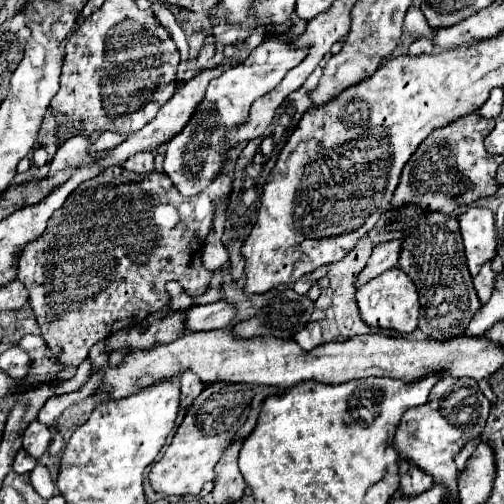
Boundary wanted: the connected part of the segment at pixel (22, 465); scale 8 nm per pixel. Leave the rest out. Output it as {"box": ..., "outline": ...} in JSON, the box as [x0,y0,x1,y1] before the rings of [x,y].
{"box":[12,449,36,473],"outline":[[[20,449],[20,451],[16,453],[16,457],[14,457],[12,469],[14,469],[16,473],[30,473],[30,471],[34,469],[34,465],[36,465],[36,459],[30,457],[24,449]]]}

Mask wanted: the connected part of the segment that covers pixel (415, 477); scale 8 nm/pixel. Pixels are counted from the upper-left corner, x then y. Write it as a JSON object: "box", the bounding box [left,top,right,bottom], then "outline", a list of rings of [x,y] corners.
{"box":[400,463,432,497],"outline":[[[400,463],[400,497],[416,497],[432,489],[432,479],[424,475],[424,471],[418,471],[416,467],[410,467],[410,463]]]}

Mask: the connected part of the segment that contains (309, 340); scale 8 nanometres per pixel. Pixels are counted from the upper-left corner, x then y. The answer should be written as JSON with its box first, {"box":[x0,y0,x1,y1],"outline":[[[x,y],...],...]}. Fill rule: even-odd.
{"box":[294,321,322,349],"outline":[[[310,321],[300,333],[294,335],[296,343],[302,347],[302,349],[314,349],[316,345],[322,343],[322,331],[320,331],[320,325],[316,321]]]}

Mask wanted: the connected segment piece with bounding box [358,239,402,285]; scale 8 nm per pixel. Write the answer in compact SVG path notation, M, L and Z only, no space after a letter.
M400 239L376 245L372 257L368 259L368 263L366 263L364 271L362 271L362 275L358 277L358 285L368 283L370 279L378 277L380 273L384 273L390 267L396 267L398 259L400 259L400 251L402 251L402 241Z

